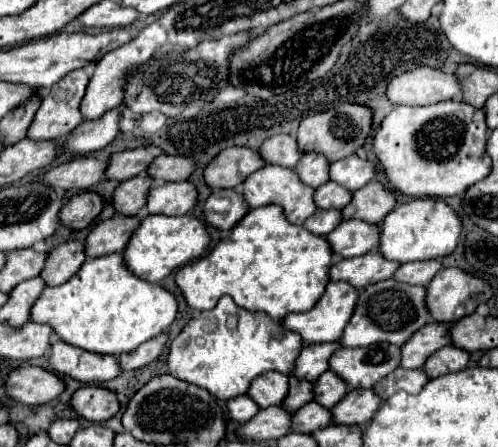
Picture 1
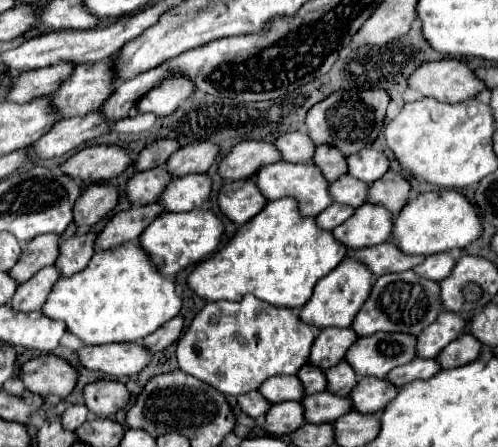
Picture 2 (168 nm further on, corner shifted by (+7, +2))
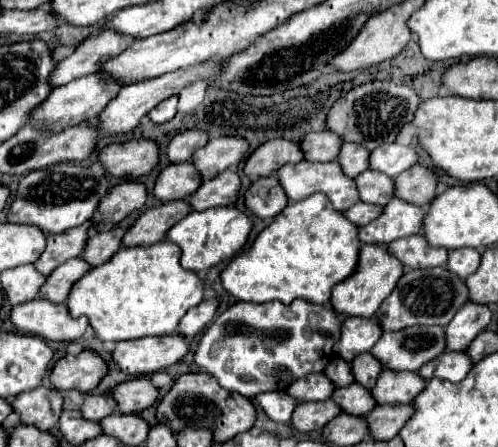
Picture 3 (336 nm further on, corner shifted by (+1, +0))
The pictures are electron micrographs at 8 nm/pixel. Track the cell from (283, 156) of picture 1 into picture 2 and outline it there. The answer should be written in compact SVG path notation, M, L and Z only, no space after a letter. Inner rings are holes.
M289 132L277 138L275 146L281 150L283 160L287 162L311 162L311 160L295 160L295 158L313 158L315 144L305 132Z

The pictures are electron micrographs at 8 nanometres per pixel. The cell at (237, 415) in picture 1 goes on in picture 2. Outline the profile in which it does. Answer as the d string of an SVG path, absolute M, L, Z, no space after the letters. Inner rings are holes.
M249 392L249 394L241 394L239 396L239 404L241 408L253 416L253 418L259 418L259 416L265 416L267 410L271 408L271 402L267 402L261 392Z

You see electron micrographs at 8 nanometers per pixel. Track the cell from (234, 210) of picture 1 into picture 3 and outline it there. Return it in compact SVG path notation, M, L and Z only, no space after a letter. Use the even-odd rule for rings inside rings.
M275 176L255 180L245 192L245 208L265 222L271 222L287 202L289 200L283 196L283 188L279 188Z

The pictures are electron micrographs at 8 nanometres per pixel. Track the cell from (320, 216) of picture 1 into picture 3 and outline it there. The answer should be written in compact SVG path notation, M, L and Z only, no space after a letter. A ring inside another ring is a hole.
M357 202L353 208L345 210L343 216L345 216L349 222L353 222L355 226L365 226L365 224L369 224L371 220L375 220L375 218L379 216L381 210L383 210L381 206L365 204L365 202Z

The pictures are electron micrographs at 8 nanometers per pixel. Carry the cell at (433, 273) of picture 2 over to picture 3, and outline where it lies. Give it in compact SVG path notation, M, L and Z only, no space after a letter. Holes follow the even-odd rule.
M459 248L455 252L449 252L449 260L447 260L447 270L457 274L459 278L467 278L471 272L475 272L475 268L479 266L481 254L479 250L473 248Z

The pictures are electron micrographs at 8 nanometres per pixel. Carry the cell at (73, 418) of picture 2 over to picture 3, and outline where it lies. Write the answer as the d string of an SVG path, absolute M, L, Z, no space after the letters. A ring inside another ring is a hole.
M107 394L107 396L85 396L85 402L81 406L81 412L83 412L83 418L91 420L91 422L99 422L103 420L105 416L113 414L115 410L115 400Z

